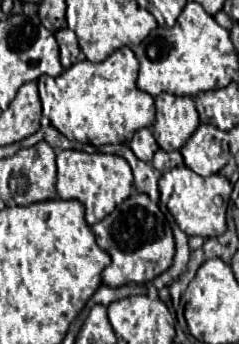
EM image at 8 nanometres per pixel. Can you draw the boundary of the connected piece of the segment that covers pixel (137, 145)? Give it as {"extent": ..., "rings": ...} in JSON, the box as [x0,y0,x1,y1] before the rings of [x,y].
{"extent":[129,128,159,162],"rings":[[[149,128],[137,130],[135,136],[133,136],[133,140],[129,142],[129,146],[135,152],[135,156],[139,160],[143,160],[143,162],[151,162],[153,154],[159,150],[159,146],[157,146],[157,142],[155,142],[155,138],[153,138],[153,134],[151,134]]]}

